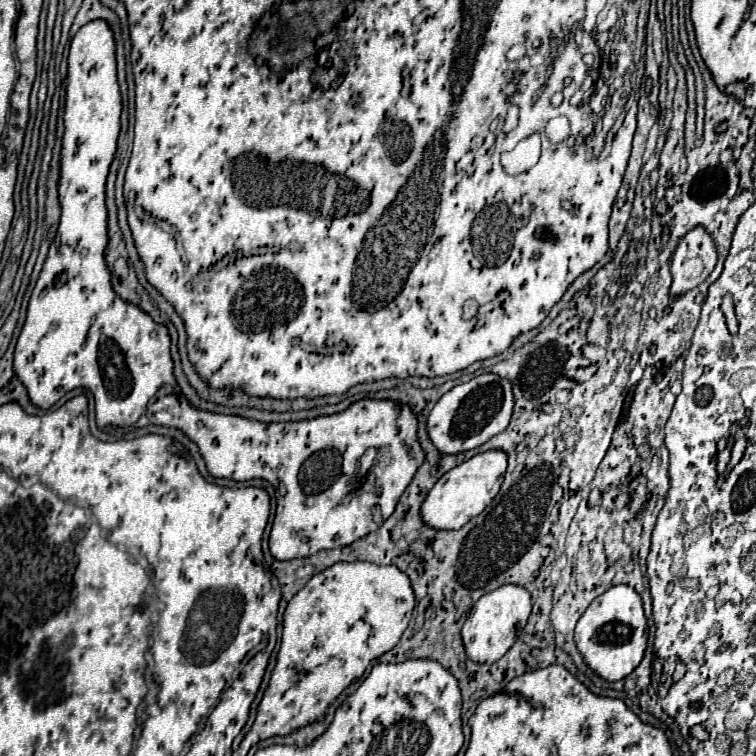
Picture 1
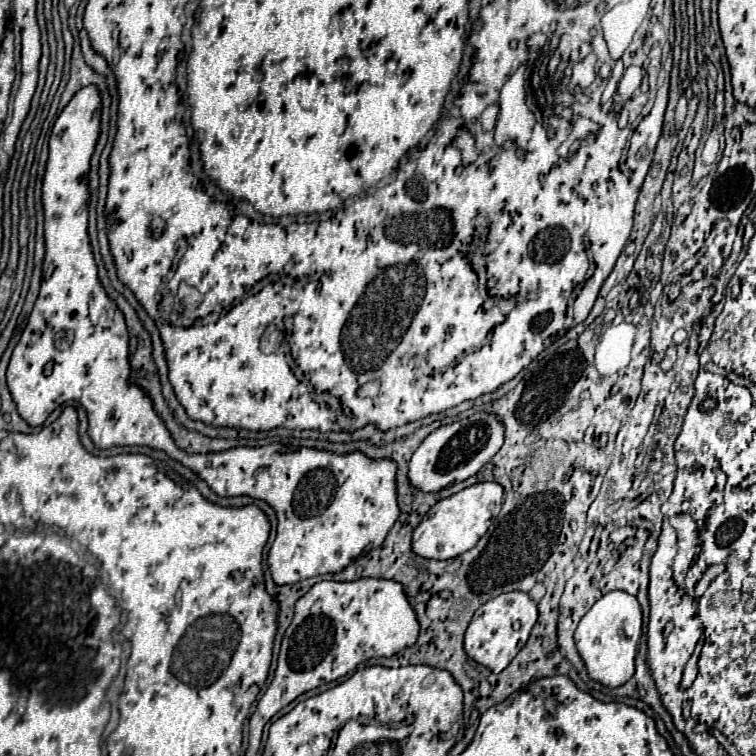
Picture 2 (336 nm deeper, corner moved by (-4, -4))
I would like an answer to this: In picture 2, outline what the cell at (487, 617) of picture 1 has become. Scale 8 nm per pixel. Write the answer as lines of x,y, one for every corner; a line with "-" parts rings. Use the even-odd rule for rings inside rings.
506,592
496,596
494,600
486,602
484,606
480,606
466,630
466,640
464,640
464,650
466,654
476,660
478,664
490,668
492,672
502,672
512,658
524,648
530,630
534,626
538,618
538,610
536,604
530,600
530,596
526,592
-
520,620
522,628
518,632
512,630
512,622

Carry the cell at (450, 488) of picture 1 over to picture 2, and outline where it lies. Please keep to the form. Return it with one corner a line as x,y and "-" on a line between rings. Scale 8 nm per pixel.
478,482
462,492
440,500
414,530
412,550
420,558
428,560
452,560
462,552
474,548
478,540
486,534
492,520
500,514
504,500
504,488
496,482

